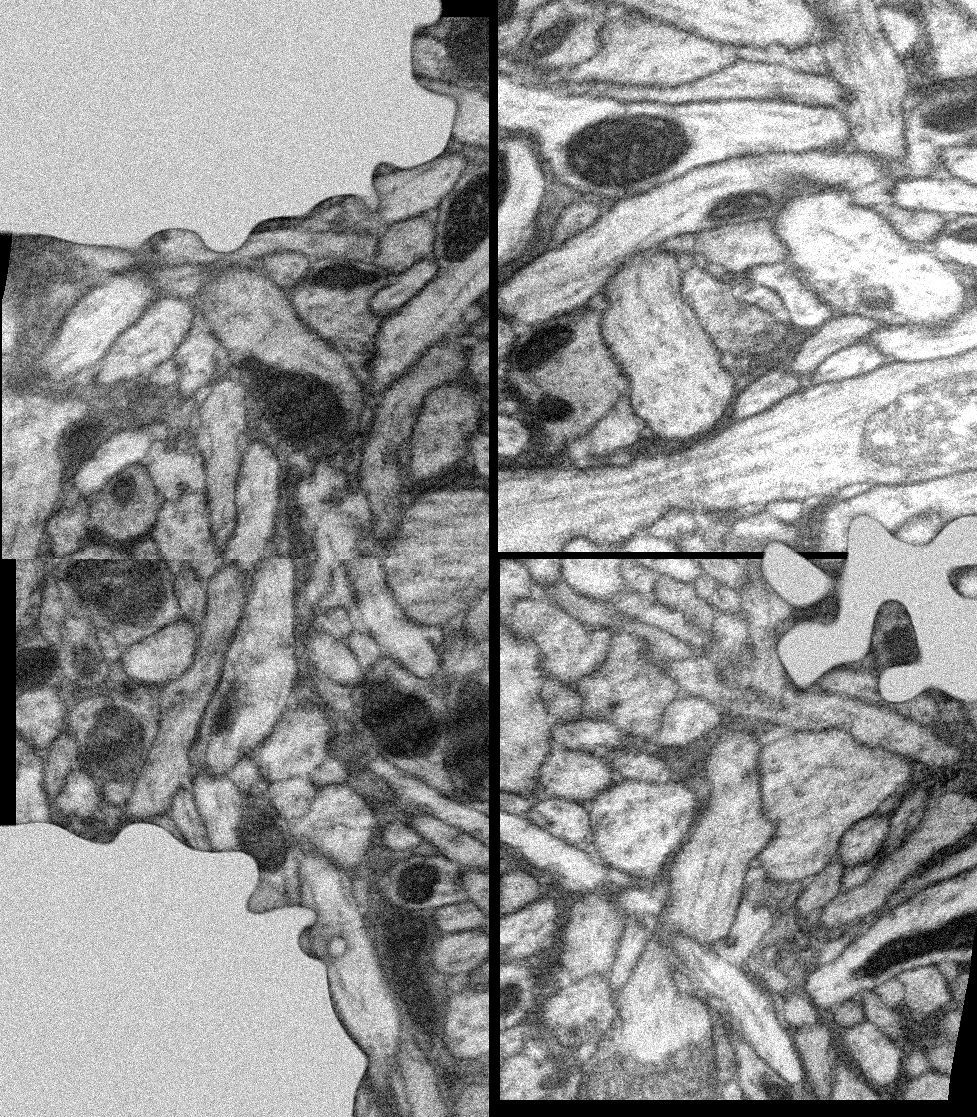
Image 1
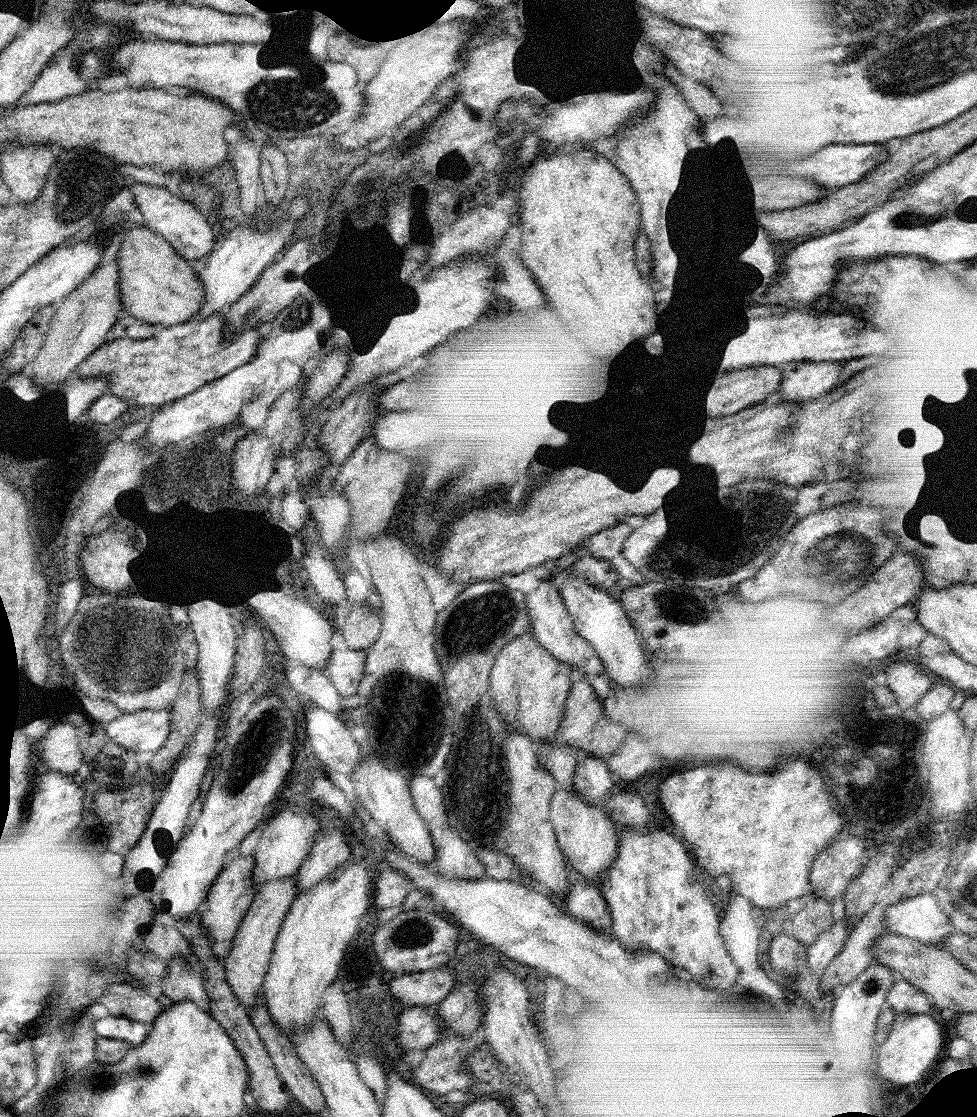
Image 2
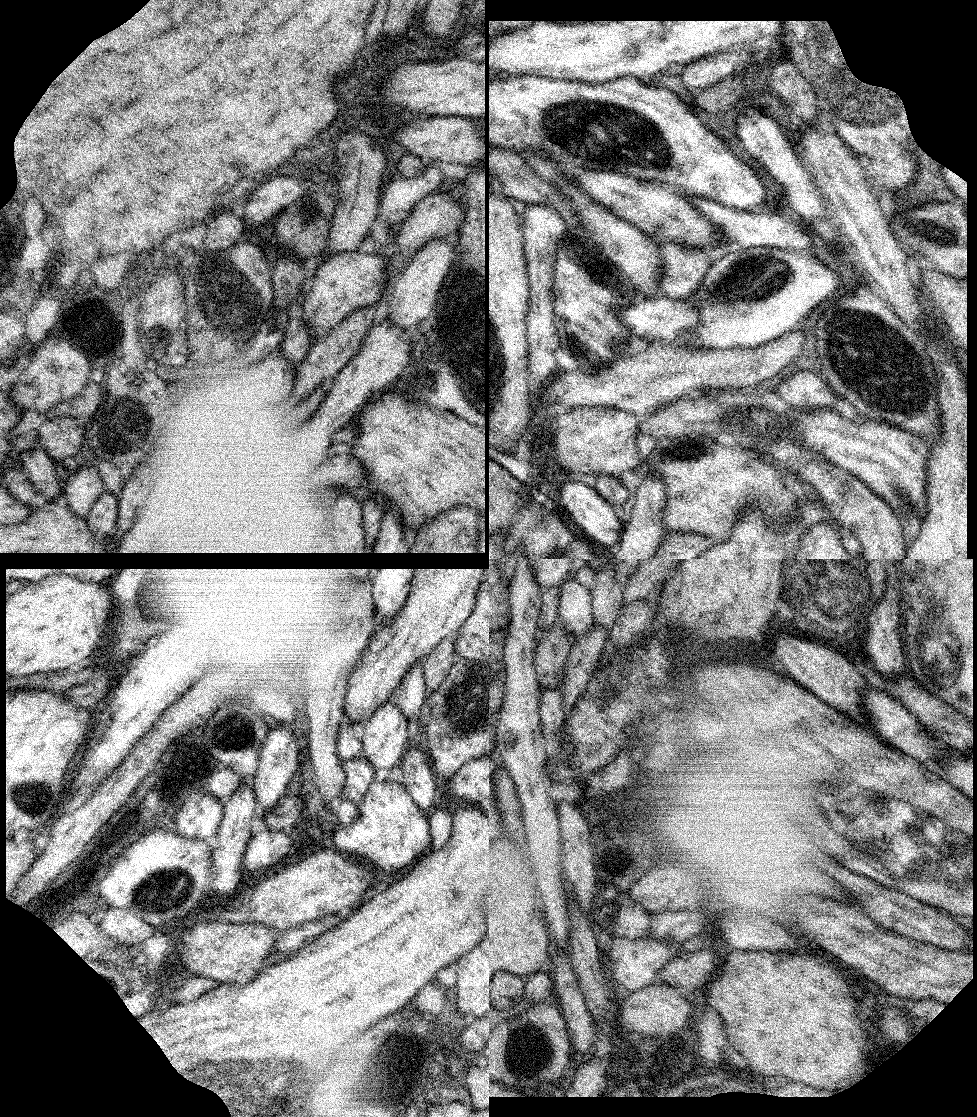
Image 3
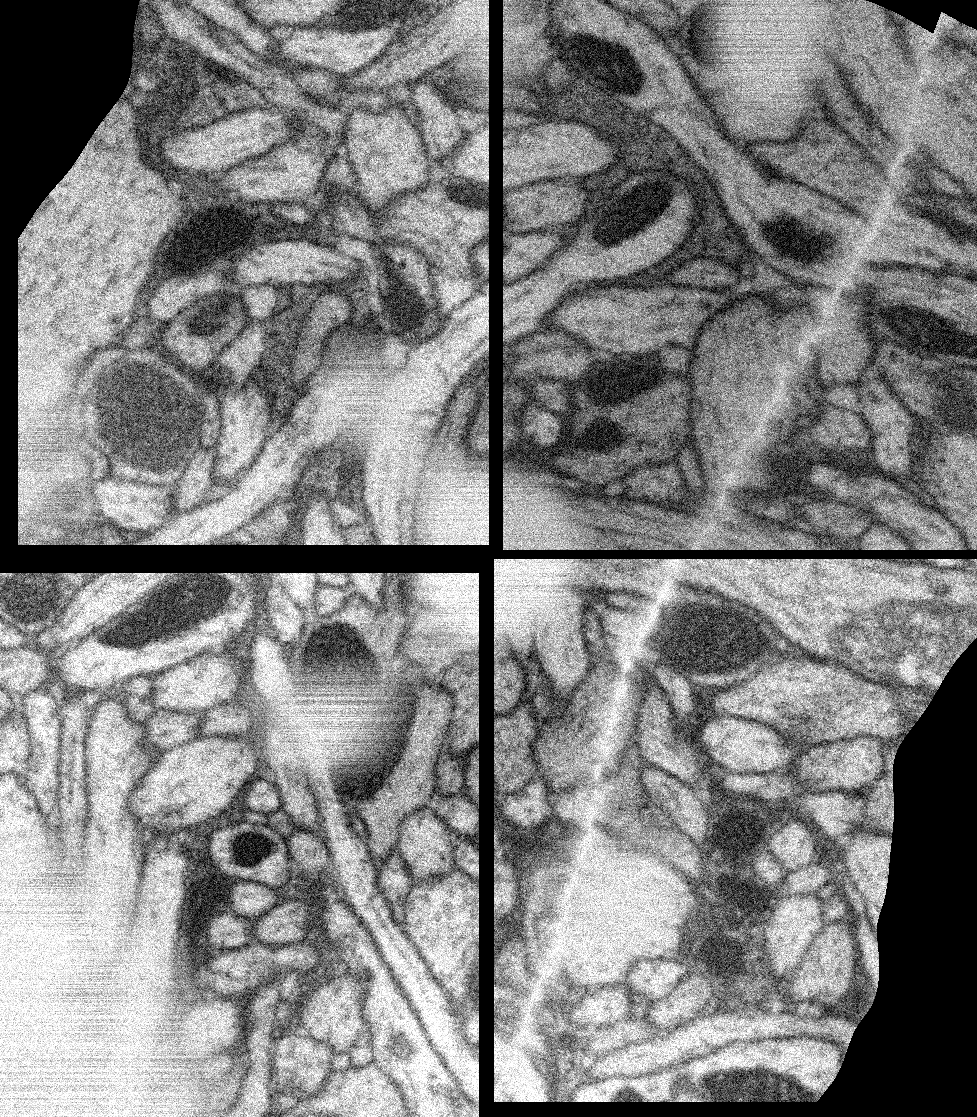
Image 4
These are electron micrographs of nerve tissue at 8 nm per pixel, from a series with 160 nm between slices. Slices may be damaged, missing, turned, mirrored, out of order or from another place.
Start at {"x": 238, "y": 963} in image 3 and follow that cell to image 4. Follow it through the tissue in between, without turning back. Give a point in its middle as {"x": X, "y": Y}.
{"x": 300, "y": 1066}

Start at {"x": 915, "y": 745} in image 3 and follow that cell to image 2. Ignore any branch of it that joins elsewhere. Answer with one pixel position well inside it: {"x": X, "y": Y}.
{"x": 804, "y": 380}

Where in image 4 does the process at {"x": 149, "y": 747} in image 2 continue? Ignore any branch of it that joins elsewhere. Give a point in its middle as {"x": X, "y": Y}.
{"x": 129, "y": 505}

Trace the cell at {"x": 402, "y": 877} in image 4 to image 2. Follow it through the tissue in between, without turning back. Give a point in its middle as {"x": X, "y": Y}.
{"x": 584, "y": 899}

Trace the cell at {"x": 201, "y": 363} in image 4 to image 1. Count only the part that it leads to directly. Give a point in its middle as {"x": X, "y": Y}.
{"x": 124, "y": 510}

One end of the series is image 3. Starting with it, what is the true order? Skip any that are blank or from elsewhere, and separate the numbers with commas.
3, 1, 4, 2

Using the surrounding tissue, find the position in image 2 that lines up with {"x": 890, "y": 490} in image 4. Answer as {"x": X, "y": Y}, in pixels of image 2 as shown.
{"x": 796, "y": 317}

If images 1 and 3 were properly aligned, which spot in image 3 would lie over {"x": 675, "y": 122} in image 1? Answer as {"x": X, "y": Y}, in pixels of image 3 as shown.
{"x": 927, "y": 378}

